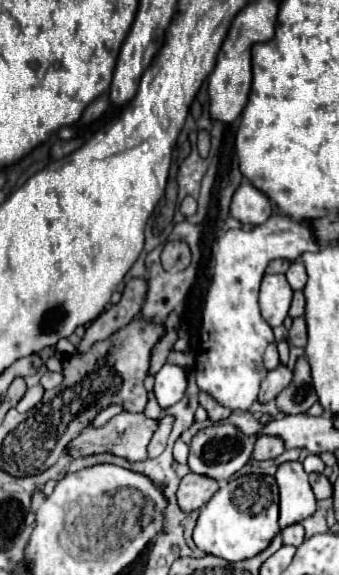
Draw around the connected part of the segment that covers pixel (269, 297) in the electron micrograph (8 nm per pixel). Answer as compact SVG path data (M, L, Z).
M265 274L259 291L259 307L261 307L263 319L271 327L277 327L283 323L291 305L291 297L293 297L293 291L284 274Z

